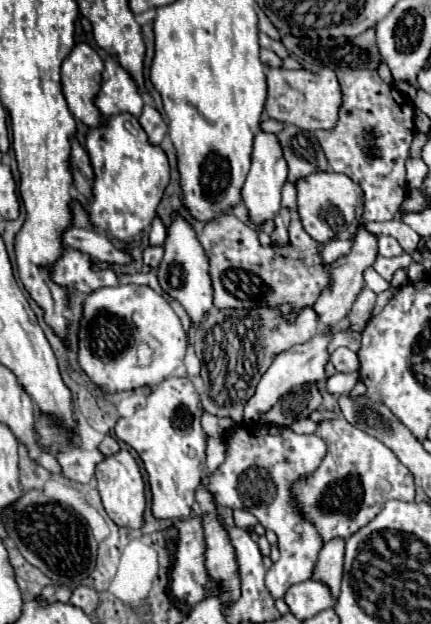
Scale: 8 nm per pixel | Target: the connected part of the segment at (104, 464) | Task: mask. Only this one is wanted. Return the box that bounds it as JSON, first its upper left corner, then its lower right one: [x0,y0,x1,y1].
[96,449,146,529]

